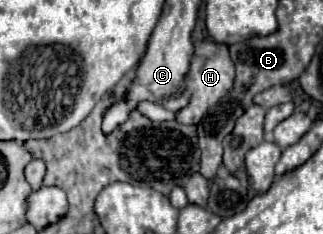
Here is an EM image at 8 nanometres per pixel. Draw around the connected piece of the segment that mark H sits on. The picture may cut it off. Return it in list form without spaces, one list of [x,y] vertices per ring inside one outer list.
[[[200,40],[194,42],[194,54],[190,60],[190,70],[184,80],[184,90],[190,92],[188,106],[176,112],[176,122],[180,124],[198,124],[200,118],[206,114],[206,108],[216,104],[234,84],[234,64],[228,56],[226,44],[218,44],[214,40]]]

